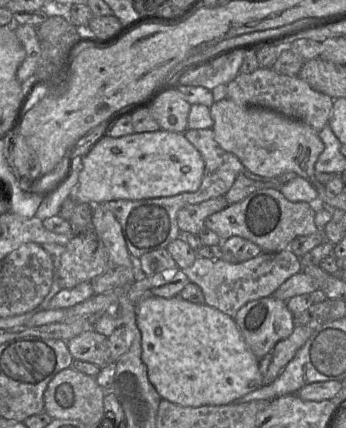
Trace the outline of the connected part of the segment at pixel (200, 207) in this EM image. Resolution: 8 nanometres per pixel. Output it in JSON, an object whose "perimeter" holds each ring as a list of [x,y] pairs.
{"perimeter":[[[224,196],[209,199],[198,204],[187,205],[177,213],[177,224],[181,232],[189,232],[194,235],[205,227],[208,216],[219,212],[229,205]]]}

